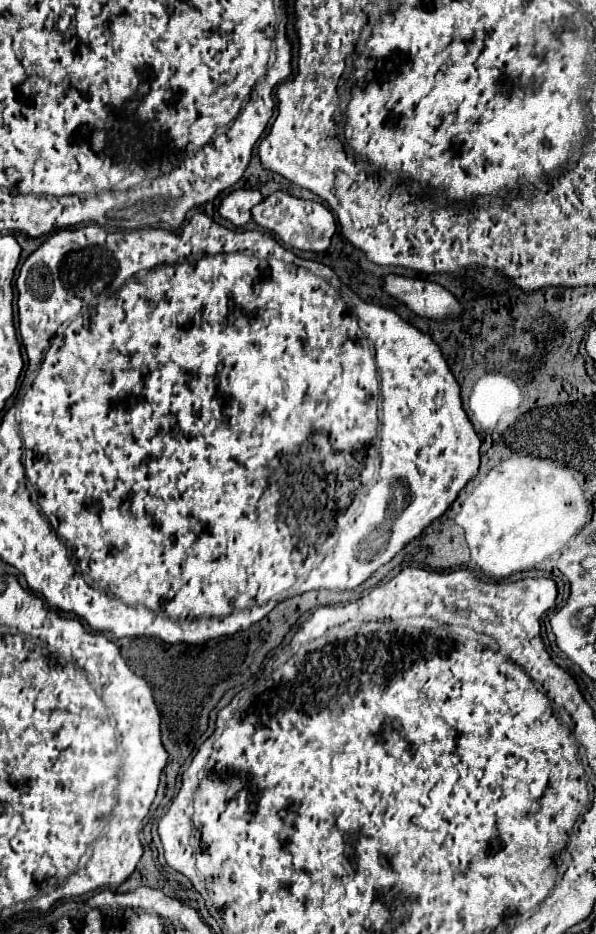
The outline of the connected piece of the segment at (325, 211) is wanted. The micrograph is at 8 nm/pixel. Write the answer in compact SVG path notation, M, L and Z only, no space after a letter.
M275 191L265 197L259 205L255 205L253 221L265 231L277 235L285 245L311 252L326 251L337 228L332 212L323 204L293 197L285 191Z

